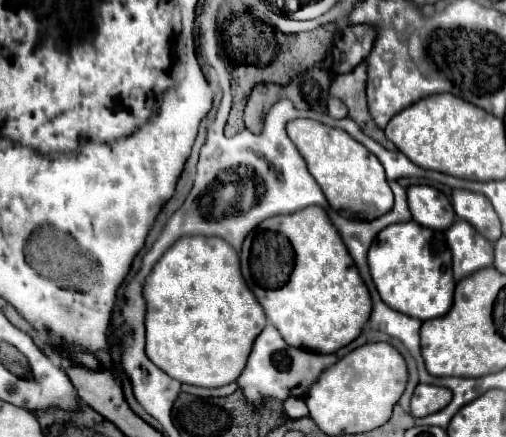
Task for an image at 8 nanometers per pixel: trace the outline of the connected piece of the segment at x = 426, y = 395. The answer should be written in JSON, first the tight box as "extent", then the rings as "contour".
{"extent":[412,384,452,416],"contour":[[[418,384],[412,396],[412,416],[428,416],[442,410],[452,400],[452,392],[444,386]]]}

